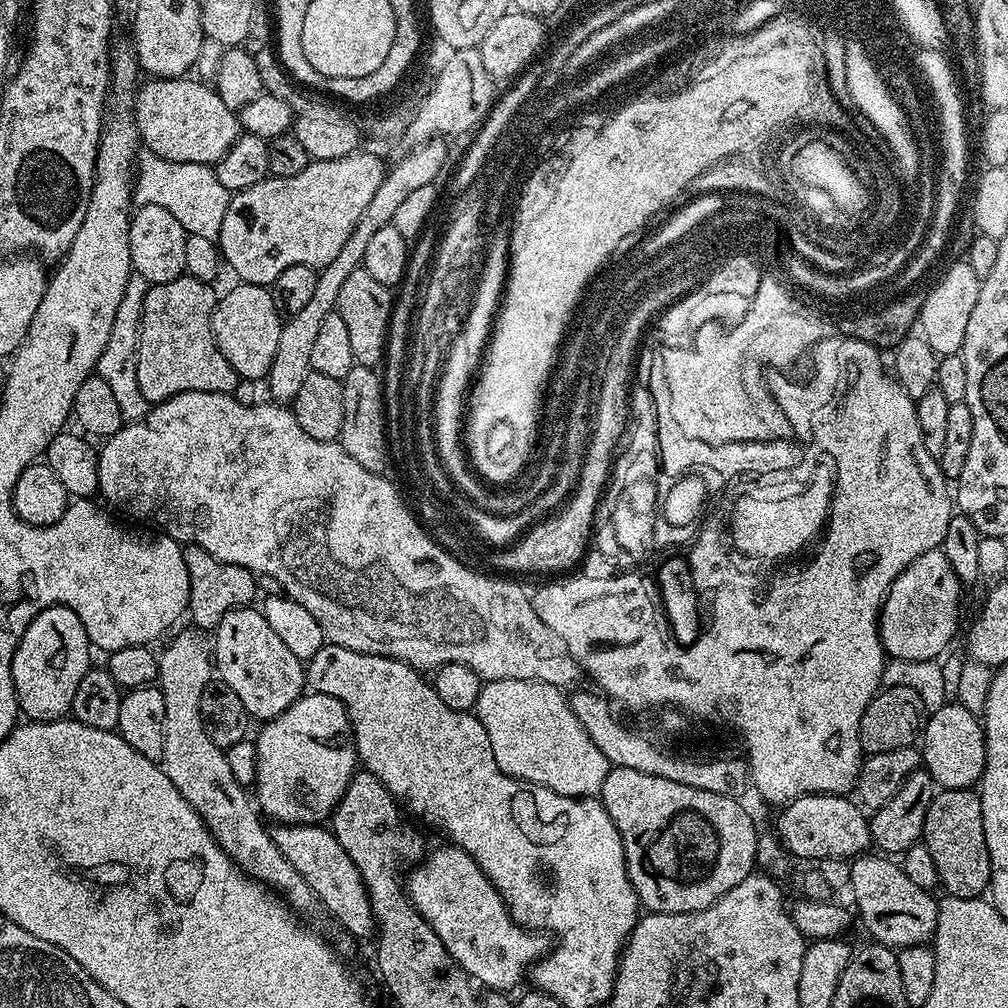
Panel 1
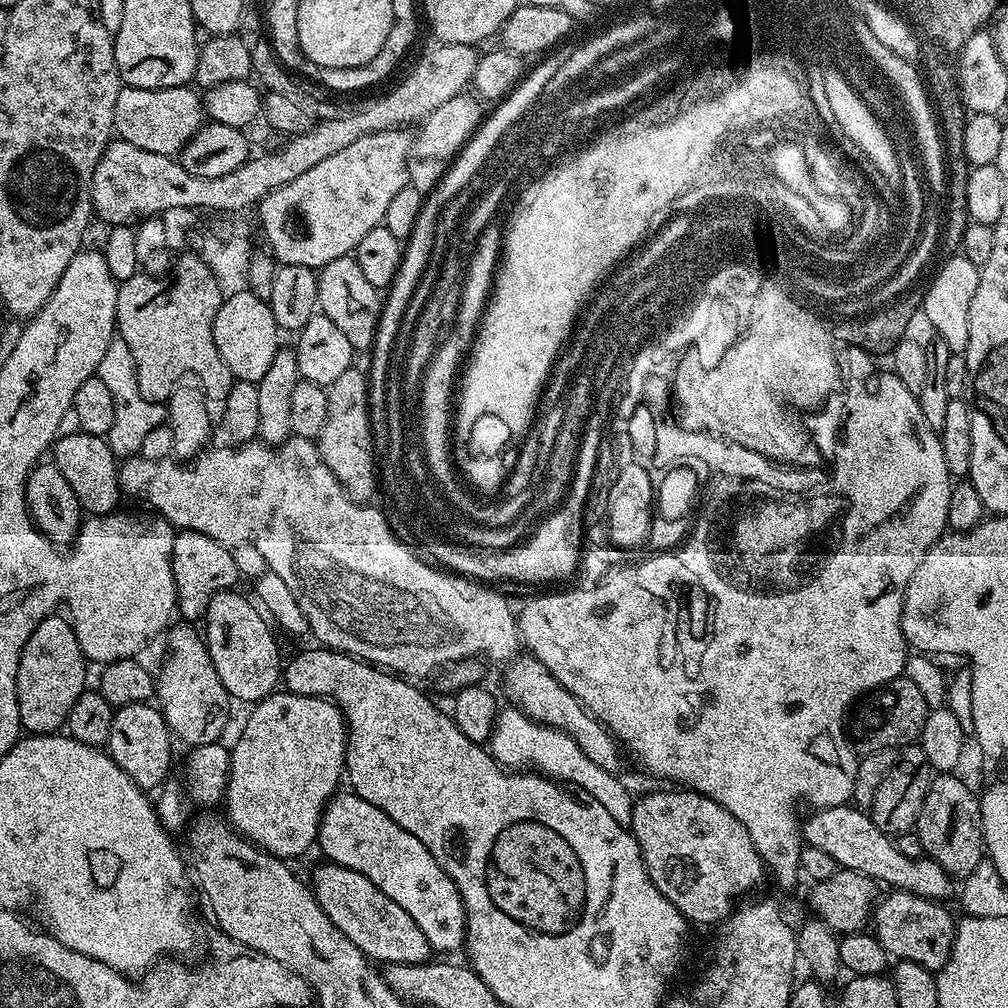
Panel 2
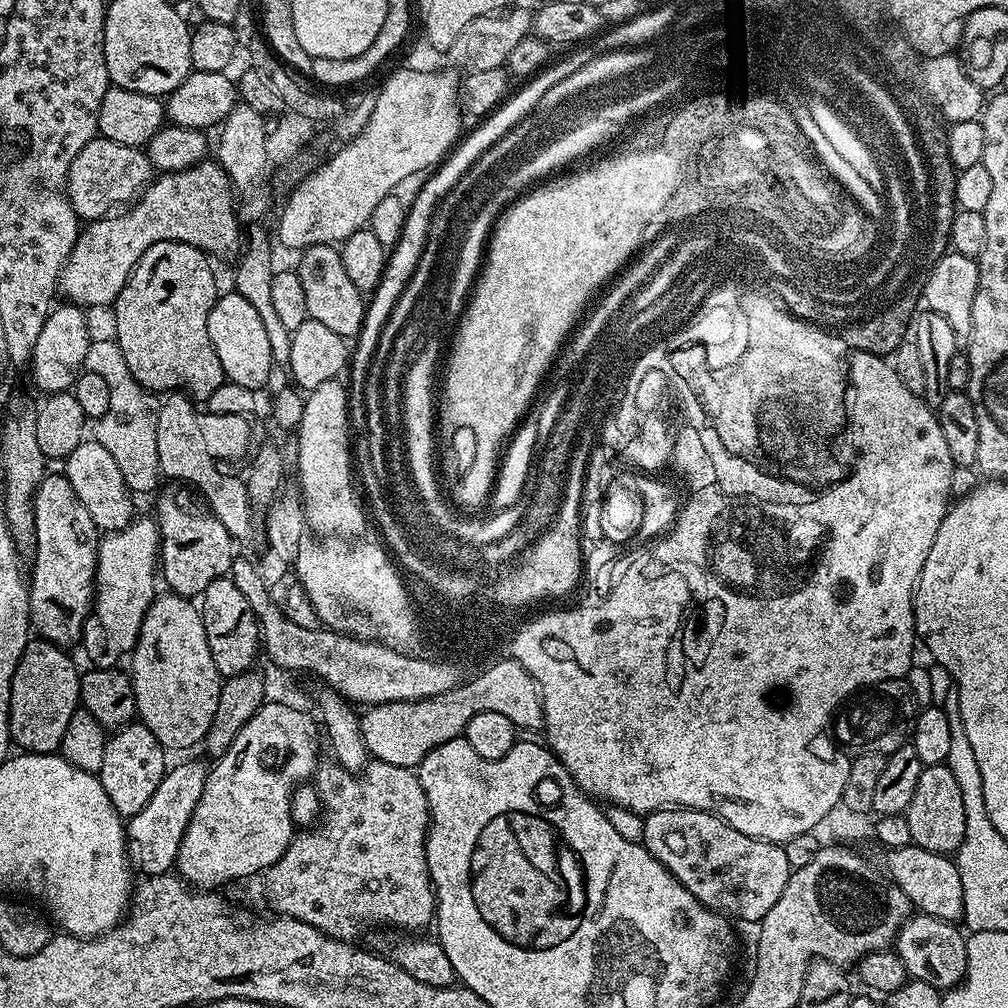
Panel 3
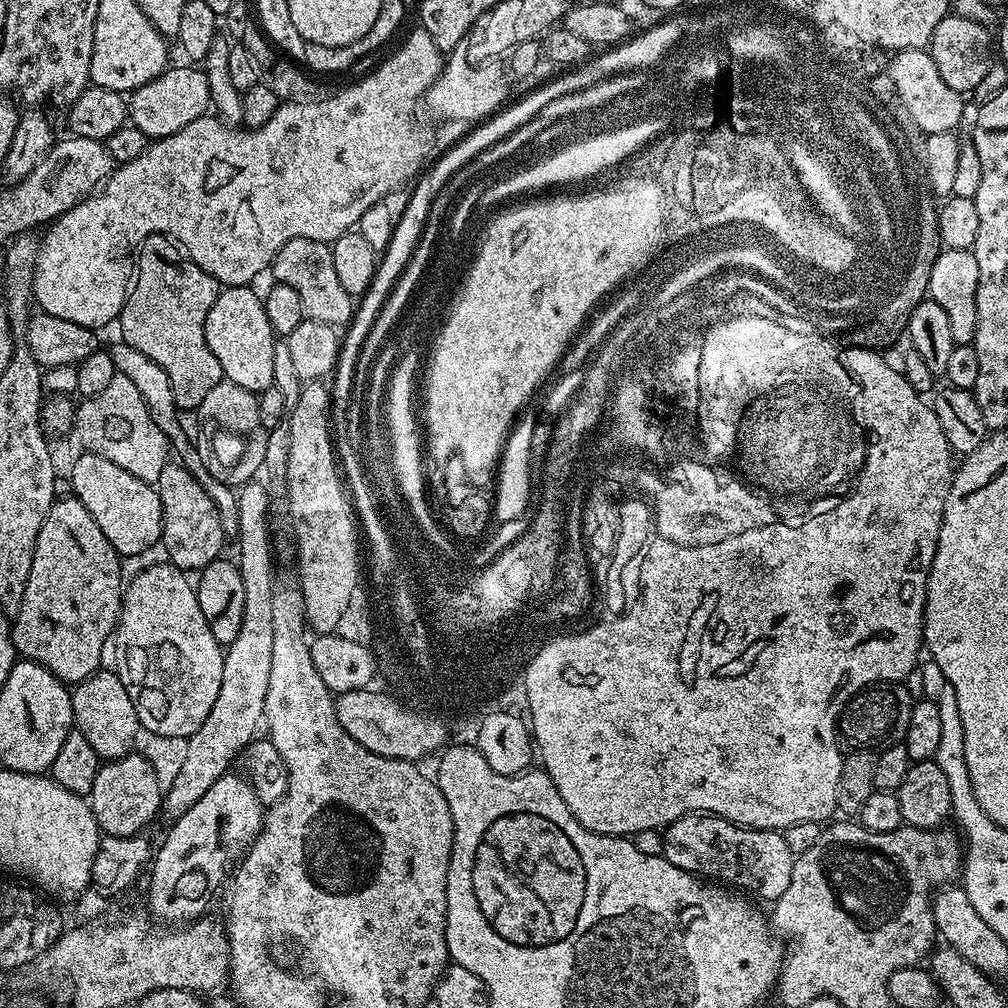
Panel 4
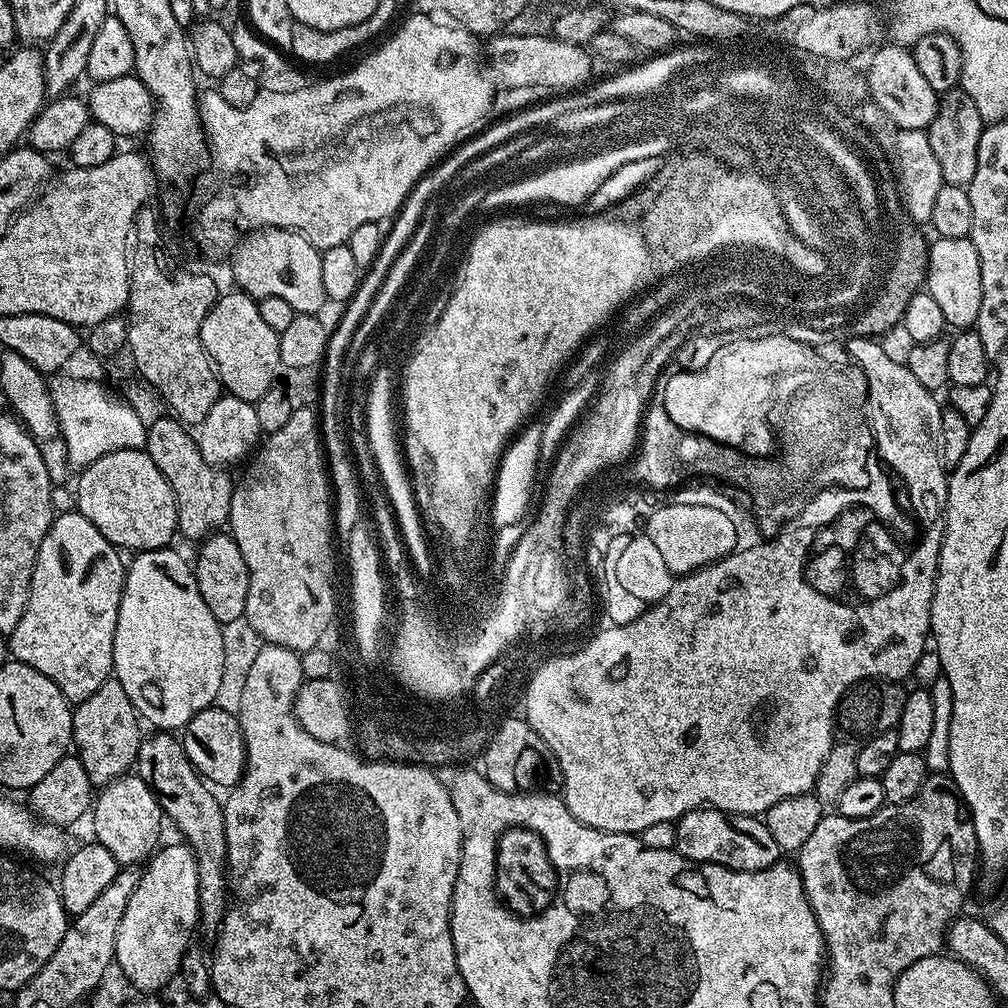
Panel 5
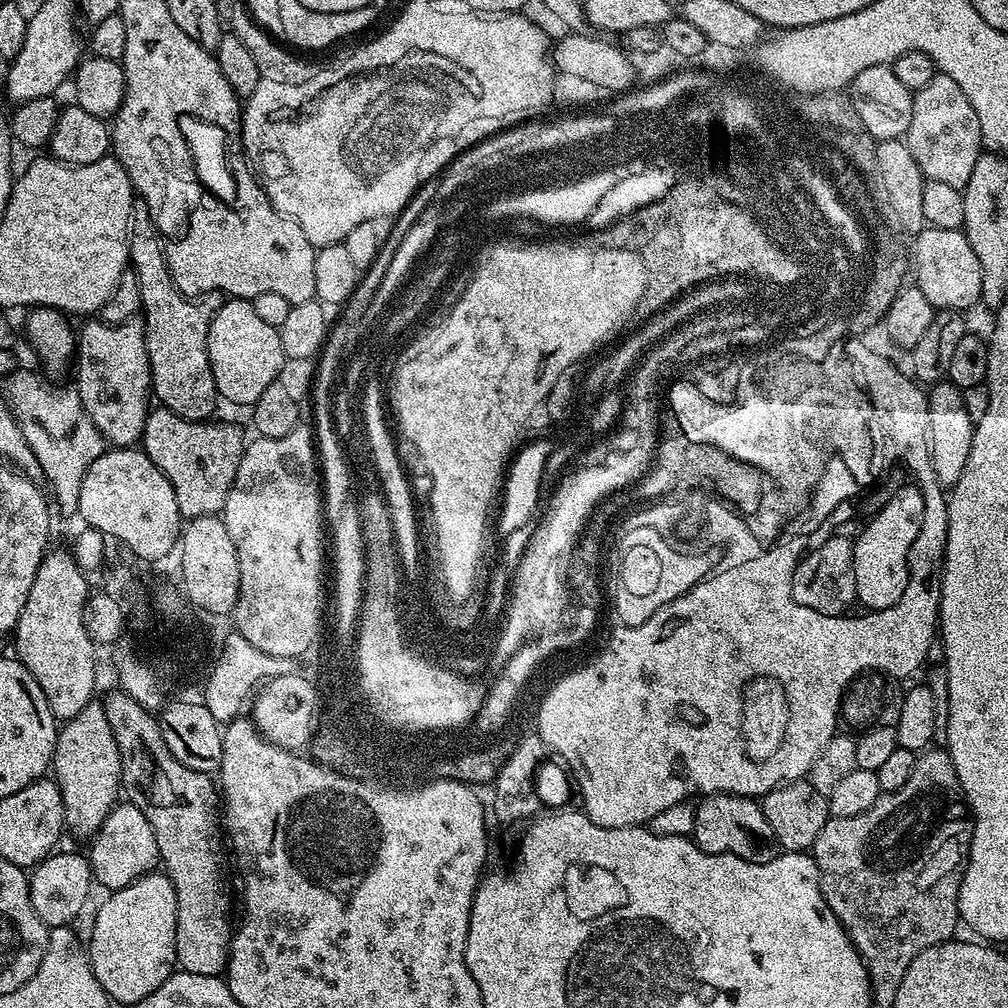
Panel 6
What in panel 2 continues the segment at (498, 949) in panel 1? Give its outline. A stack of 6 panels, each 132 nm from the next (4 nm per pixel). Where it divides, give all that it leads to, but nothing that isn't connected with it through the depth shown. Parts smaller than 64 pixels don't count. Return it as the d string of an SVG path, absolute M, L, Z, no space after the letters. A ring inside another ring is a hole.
M351 790L337 791L324 807L320 819L318 848L333 864L341 864L374 882L386 898L398 902L426 934L433 953L456 952L466 944L464 903L458 886L438 866L434 854L414 838L398 822L394 822L378 806L366 802Z

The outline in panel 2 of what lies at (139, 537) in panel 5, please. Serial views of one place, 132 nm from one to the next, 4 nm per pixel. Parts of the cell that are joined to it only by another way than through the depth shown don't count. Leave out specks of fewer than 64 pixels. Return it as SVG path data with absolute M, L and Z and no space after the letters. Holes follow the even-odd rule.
M79 430L61 435L55 441L50 452L51 459L62 470L62 478L70 482L70 490L74 490L74 498L78 498L81 509L94 516L107 516L117 511L119 500L122 500L120 490L120 469L118 457L112 453L107 439L103 436L86 434Z

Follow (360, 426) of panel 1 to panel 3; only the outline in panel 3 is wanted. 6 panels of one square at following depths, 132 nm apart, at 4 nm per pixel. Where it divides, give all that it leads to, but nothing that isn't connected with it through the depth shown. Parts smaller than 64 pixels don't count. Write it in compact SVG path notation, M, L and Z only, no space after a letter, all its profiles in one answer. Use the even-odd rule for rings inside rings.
M343 379L314 386L305 395L302 422L294 432L302 511L307 527L324 538L356 538L364 528L366 508L360 505L362 496L354 475L354 432L350 427L349 403L349 386Z

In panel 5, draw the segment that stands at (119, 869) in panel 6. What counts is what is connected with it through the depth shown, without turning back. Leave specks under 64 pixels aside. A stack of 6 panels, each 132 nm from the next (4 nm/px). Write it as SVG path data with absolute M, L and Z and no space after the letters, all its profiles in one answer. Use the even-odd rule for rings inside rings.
M135 774L119 776L103 785L95 793L94 807L90 812L92 832L95 843L101 844L116 859L117 865L136 866L145 858L151 857L157 847L156 839L160 836L162 813L156 795L146 782ZM156 844L156 845L155 845ZM144 856L144 857L143 857Z

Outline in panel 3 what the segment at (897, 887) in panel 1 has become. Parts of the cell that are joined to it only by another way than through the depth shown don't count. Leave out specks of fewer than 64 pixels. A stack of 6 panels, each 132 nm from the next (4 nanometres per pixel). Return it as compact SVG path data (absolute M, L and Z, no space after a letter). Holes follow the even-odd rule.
M913 914L908 917L896 936L894 951L902 958L902 966L906 966L911 979L921 980L941 990L955 988L964 979L968 942L965 933L956 927L953 921L933 916Z

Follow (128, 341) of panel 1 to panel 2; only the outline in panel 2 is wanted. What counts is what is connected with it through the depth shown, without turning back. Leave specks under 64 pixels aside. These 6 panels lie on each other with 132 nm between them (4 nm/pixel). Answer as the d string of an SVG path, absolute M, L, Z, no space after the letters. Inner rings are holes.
M117 334L113 336L110 346L106 346L106 355L98 362L96 377L108 387L114 398L114 426L110 426L107 441L112 453L118 458L135 456L140 448L152 436L152 431L166 420L166 408L163 403L152 404L142 398L142 390L138 390L138 374L134 366L134 354L130 354L130 346Z

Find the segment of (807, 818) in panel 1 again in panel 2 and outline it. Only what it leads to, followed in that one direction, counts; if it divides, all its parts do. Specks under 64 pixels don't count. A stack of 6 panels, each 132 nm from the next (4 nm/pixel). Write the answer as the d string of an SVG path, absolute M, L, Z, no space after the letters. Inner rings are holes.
M839 804L833 808L822 808L811 813L809 820L802 824L802 840L807 846L818 846L834 858L840 868L849 868L851 872L860 872L863 876L879 882L889 884L892 890L918 894L927 900L947 901L952 892L953 877L948 875L938 862L924 856L906 858L906 854L898 854L896 841L888 833L878 830L871 815L848 804Z

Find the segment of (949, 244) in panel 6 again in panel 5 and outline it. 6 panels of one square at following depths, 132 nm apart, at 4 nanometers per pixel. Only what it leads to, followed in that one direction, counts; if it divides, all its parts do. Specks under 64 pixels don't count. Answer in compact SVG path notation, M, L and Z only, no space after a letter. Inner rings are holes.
M936 238L928 250L926 290L942 309L945 325L956 330L968 330L978 318L978 306L982 306L982 270L978 250L974 250L971 239Z

